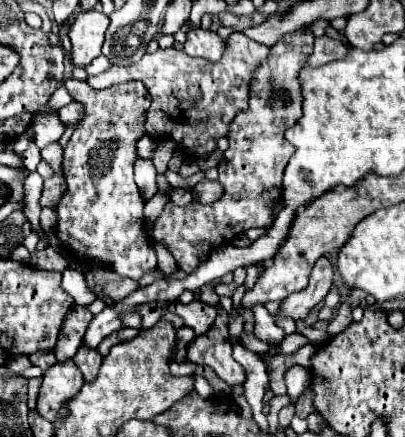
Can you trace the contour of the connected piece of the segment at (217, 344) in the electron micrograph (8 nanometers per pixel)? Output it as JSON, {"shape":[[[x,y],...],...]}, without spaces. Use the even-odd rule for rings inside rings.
{"shape":[[[220,312],[220,320],[202,336],[198,336],[188,348],[188,360],[194,364],[210,366],[218,378],[230,386],[242,386],[246,382],[244,368],[232,358],[232,346],[226,344],[228,316]]]}

